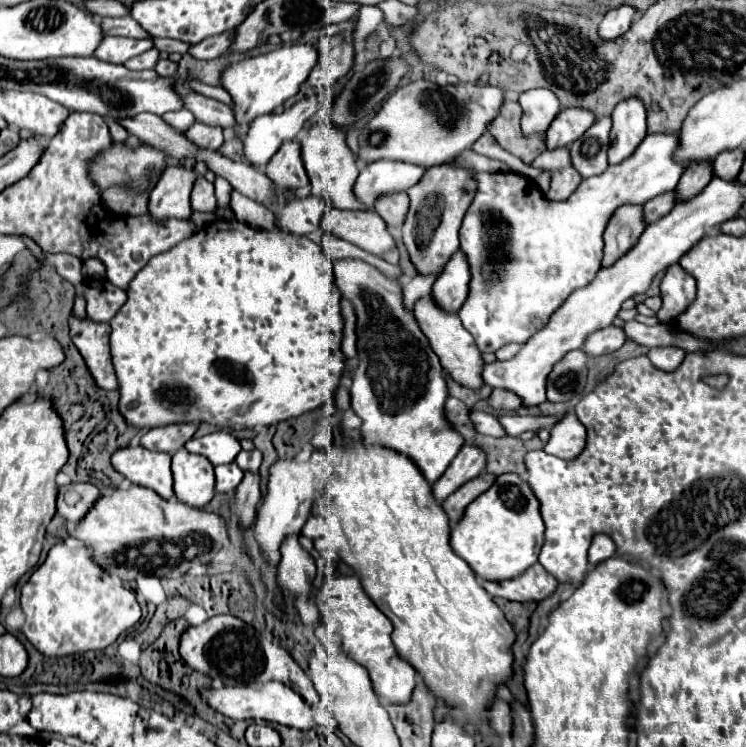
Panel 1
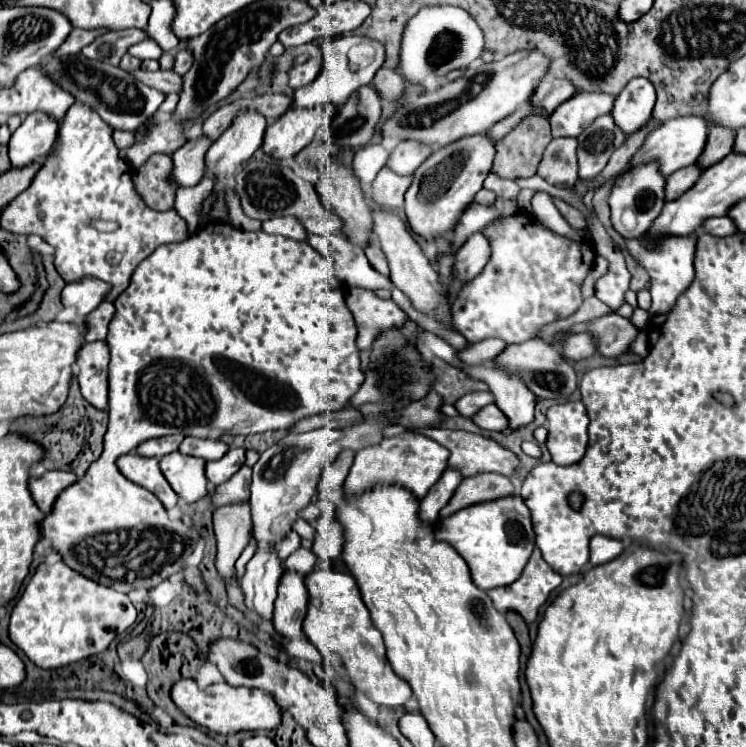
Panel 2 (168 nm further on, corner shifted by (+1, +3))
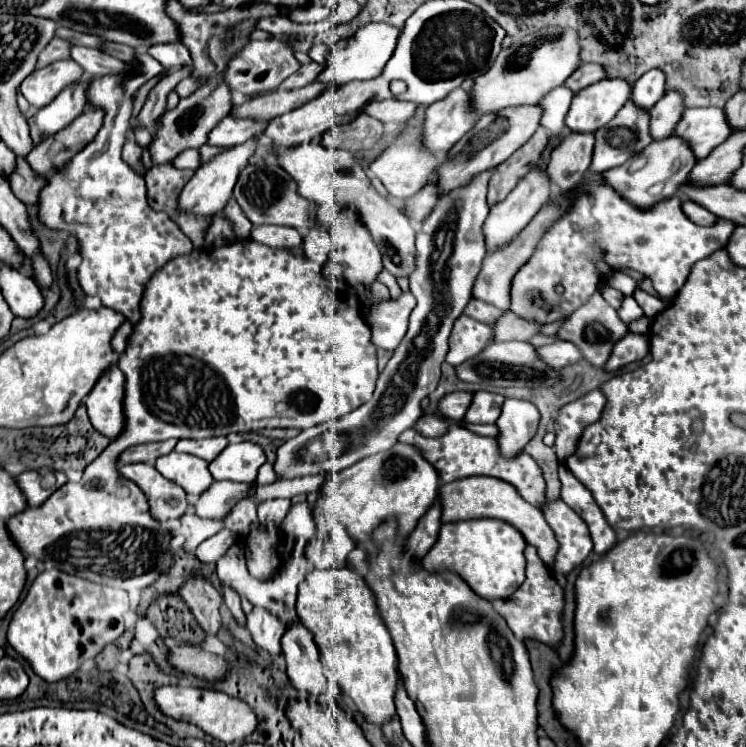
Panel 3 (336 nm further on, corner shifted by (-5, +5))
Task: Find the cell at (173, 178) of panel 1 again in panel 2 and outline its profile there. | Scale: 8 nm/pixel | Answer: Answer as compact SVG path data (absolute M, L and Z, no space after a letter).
M198 136L188 140L174 156L174 172L172 172L172 180L176 180L180 186L194 186L200 182L202 172L204 172L204 156L210 148L210 144L214 144L214 140L210 140L208 136Z

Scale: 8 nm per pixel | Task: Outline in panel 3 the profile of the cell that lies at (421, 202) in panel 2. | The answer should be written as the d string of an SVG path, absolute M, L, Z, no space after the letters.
M516 106L508 110L500 110L500 114L484 114L478 118L474 128L466 132L444 156L444 160L436 168L436 190L438 198L444 194L466 186L474 176L496 168L504 160L512 156L538 128L540 124L540 108L538 106Z

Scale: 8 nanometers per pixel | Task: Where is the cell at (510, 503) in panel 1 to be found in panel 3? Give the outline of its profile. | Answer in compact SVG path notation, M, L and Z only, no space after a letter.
M480 518L480 520L464 520L464 522L446 522L440 528L436 544L428 550L422 558L426 570L440 572L440 570L456 570L476 594L482 598L508 598L516 592L516 588L524 582L524 558L526 538L520 530L512 524L494 520L494 518Z

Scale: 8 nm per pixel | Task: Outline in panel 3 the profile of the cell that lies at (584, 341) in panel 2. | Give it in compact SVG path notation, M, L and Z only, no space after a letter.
M558 340L554 344L540 346L538 350L540 350L540 358L544 358L544 362L548 362L548 366L556 366L556 370L582 360L582 352L576 350L576 346L572 342L566 342L566 340Z

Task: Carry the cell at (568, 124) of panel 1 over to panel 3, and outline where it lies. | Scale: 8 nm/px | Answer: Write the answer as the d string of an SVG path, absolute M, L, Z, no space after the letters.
M620 78L600 80L580 90L566 114L566 126L572 132L596 132L626 104L630 90L630 84Z

